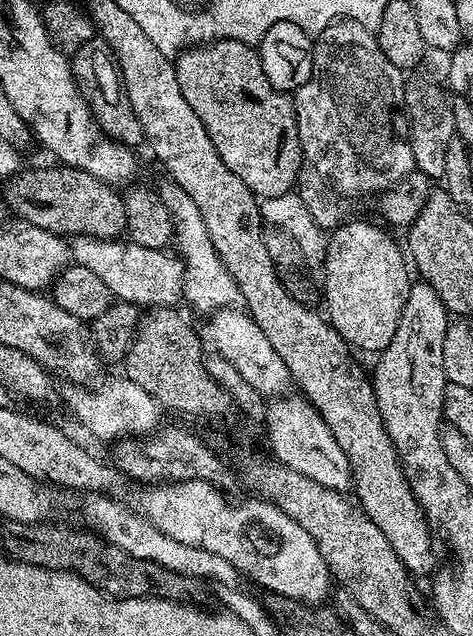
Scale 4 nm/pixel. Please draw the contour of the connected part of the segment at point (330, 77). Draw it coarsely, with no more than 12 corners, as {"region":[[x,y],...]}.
{"region":[[340,19],[293,93],[324,231],[416,172],[404,70]]}

